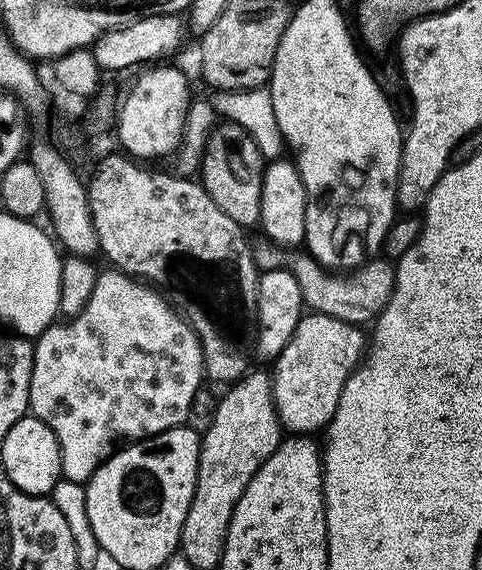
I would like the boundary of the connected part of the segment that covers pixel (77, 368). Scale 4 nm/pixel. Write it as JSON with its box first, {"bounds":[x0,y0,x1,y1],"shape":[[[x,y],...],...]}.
{"bounds":[29,271,206,486],"shape":[[[108,271],[98,275],[95,290],[91,290],[91,298],[87,298],[87,306],[78,316],[50,324],[33,345],[29,412],[55,434],[61,451],[62,477],[78,486],[88,482],[119,446],[182,427],[188,421],[185,419],[193,408],[201,380],[206,379],[201,343],[184,316],[156,287],[126,272]]]}

